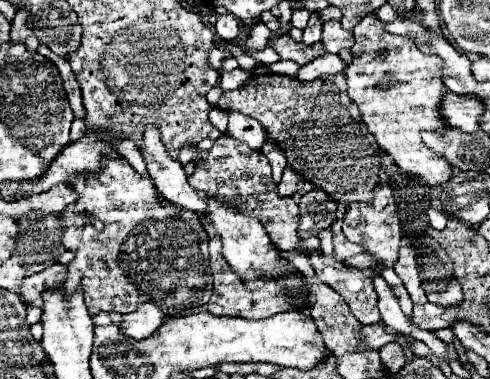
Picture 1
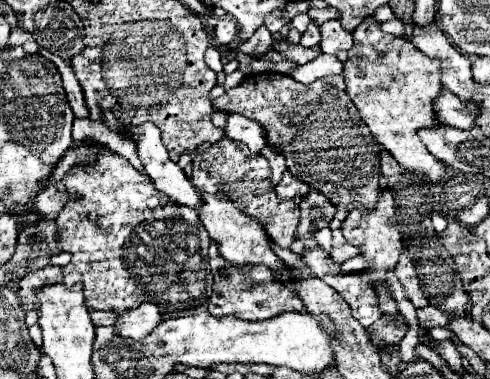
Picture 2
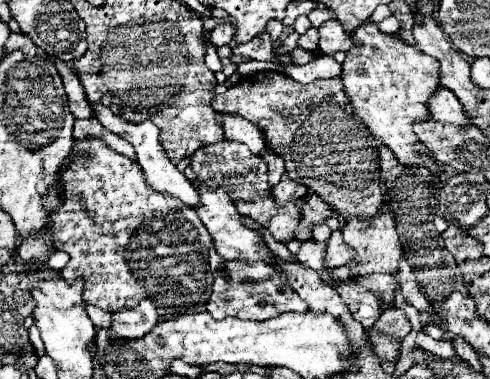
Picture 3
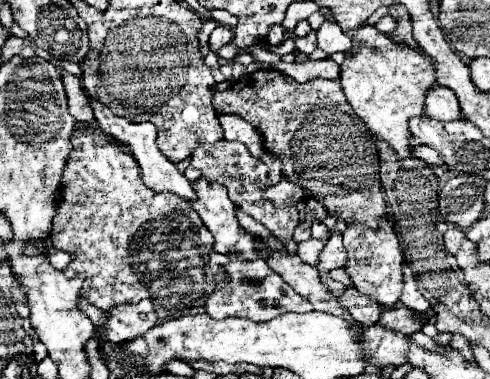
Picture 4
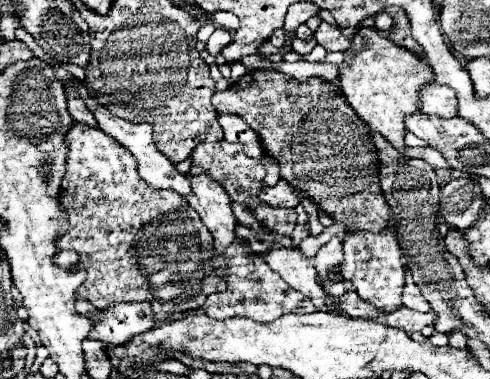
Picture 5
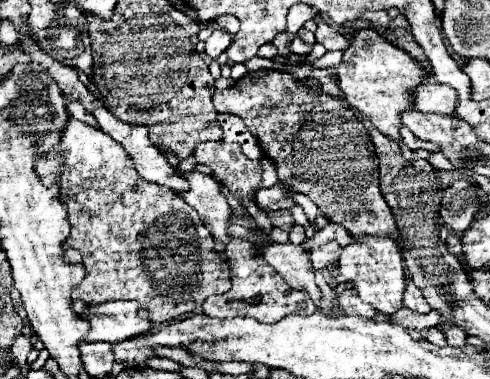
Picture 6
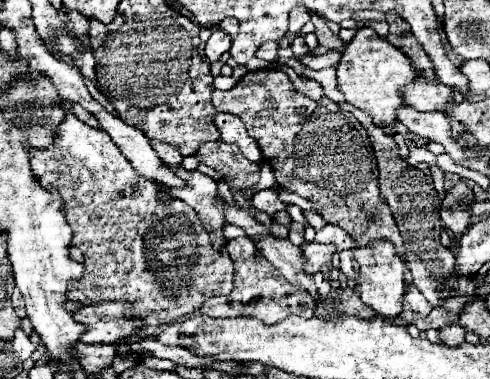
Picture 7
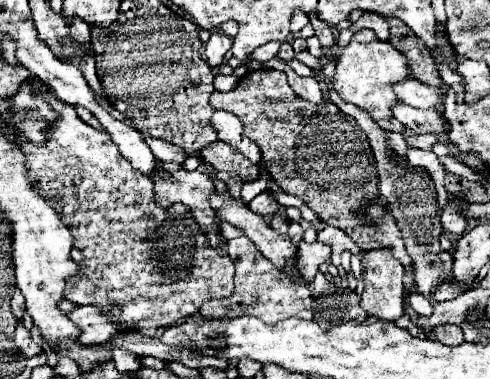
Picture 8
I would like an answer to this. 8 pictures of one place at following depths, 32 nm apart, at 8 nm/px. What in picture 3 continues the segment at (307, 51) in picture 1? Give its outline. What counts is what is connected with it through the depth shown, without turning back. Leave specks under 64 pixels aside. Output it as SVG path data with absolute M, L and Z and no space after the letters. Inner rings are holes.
M296 46L288 56L292 58L294 64L306 64L306 62L310 62L310 60L316 58L316 52L310 52L310 50L304 50L304 48Z

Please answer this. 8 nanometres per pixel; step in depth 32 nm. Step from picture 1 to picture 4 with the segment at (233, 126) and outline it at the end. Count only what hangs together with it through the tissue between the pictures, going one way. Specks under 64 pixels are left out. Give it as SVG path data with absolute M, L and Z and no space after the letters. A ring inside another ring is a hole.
M222 114L220 116L220 124L224 128L224 138L226 140L236 140L248 146L250 154L260 158L264 152L264 142L262 136L252 128L252 124L248 124L242 116L234 116L234 114Z

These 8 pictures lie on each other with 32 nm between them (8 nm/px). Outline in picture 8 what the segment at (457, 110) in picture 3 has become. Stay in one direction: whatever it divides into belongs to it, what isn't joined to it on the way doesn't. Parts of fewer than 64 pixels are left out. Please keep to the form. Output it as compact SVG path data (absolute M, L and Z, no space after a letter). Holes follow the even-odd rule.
M416 78L404 80L400 84L394 86L396 96L400 102L420 108L420 110L428 110L428 108L436 108L438 104L444 102L446 98L446 90L444 88L436 88L436 86L428 86Z

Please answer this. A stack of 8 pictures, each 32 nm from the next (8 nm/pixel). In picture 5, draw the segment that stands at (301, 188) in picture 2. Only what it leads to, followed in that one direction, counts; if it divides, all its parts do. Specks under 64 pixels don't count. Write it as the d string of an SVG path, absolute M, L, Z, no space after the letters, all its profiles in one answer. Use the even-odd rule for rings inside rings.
M280 180L276 186L262 188L260 190L260 200L270 206L282 206L282 208L294 208L300 204L300 192L292 188L286 180Z

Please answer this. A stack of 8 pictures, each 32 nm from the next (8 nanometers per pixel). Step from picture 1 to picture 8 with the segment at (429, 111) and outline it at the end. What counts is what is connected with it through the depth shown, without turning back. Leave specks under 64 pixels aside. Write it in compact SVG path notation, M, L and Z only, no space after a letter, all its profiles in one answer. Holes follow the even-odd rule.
M358 30L350 44L340 52L336 62L334 90L342 94L342 98L362 110L366 110L374 122L392 120L392 108L398 104L394 94L394 84L400 80L412 78L412 70L402 52L398 52L390 42L378 40L372 30Z

